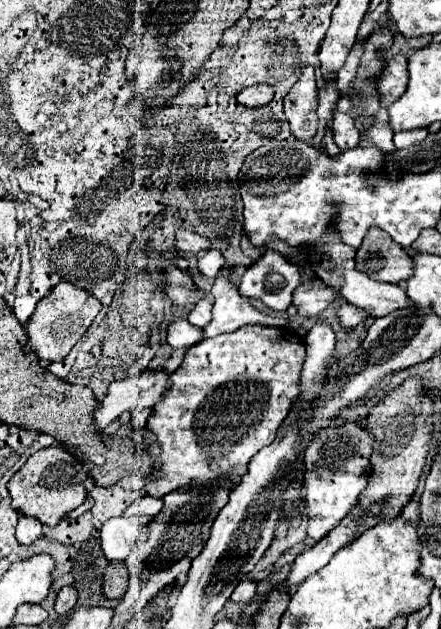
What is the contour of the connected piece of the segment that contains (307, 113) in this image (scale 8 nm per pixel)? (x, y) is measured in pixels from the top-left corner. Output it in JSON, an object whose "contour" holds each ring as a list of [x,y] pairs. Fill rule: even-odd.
{"contour":[[[305,66],[301,78],[283,100],[285,116],[291,124],[291,134],[303,142],[311,142],[317,132],[319,118],[315,116],[315,108],[319,100],[315,100],[315,88],[317,88],[315,70],[313,66]]]}

